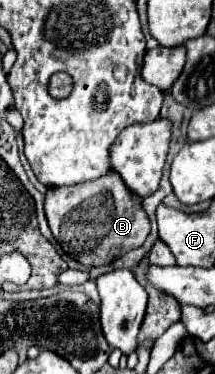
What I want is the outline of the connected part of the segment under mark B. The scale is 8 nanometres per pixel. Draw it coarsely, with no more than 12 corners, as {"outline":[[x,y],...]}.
{"outline":[[116,171],[50,187],[54,239],[86,267],[150,233],[142,197]]}

